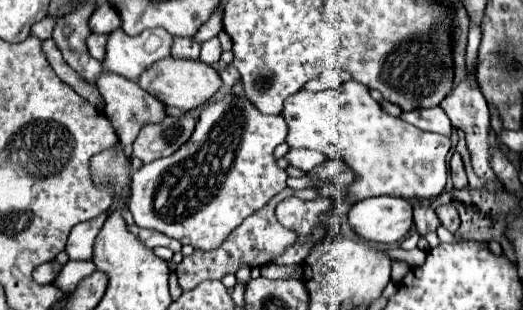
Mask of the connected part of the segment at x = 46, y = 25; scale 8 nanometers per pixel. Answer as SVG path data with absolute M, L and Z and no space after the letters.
M44 17L42 21L35 23L31 27L31 35L34 35L41 40L46 40L52 37L52 31L58 19L54 17Z

